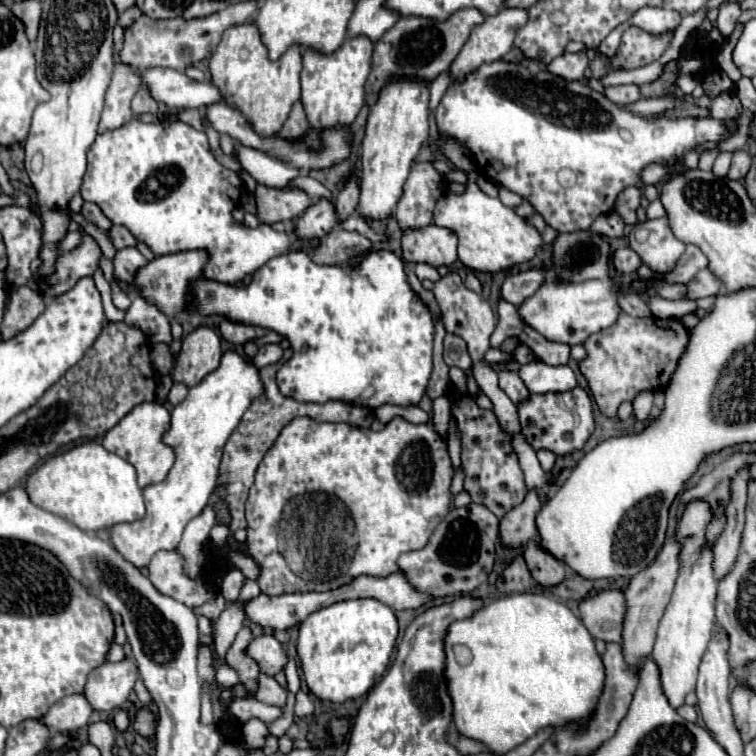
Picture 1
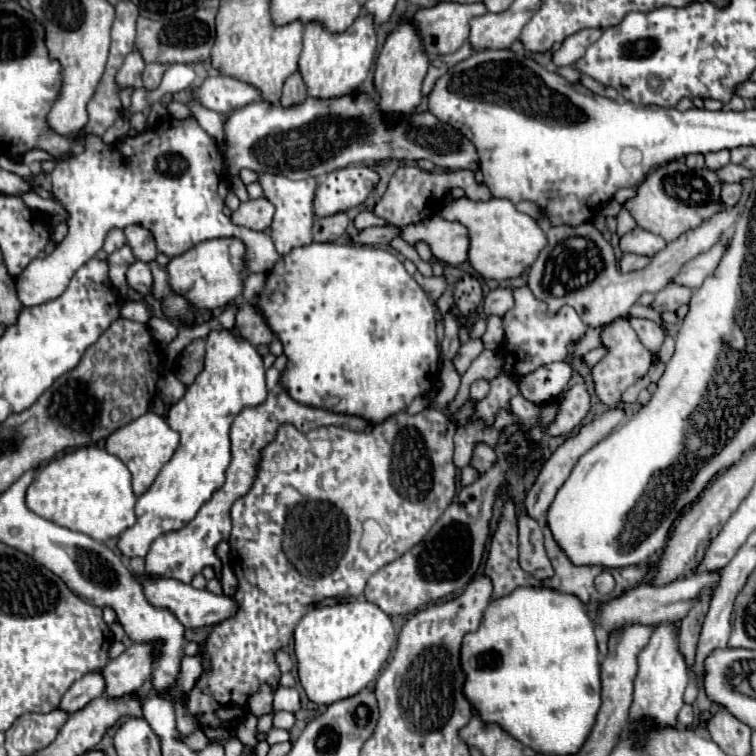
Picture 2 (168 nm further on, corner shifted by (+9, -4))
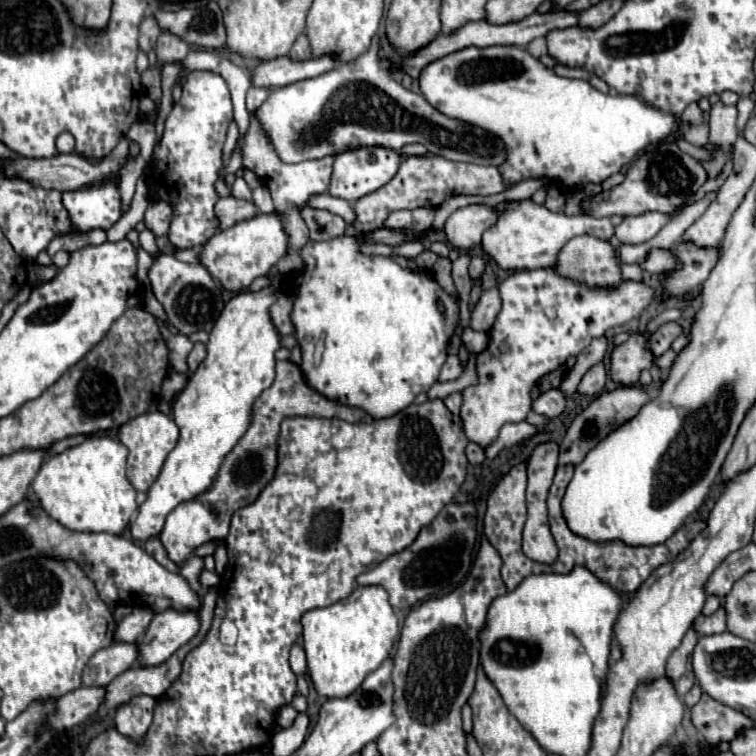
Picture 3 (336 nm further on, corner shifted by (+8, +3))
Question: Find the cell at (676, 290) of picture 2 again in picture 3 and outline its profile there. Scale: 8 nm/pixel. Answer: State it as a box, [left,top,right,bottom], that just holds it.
[461,269,657,459]

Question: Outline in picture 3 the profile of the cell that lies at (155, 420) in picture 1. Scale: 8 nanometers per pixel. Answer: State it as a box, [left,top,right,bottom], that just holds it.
[117,411,179,491]

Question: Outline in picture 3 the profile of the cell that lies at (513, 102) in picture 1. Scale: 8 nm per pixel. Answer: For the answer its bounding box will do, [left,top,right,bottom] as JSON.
[419,45,677,189]

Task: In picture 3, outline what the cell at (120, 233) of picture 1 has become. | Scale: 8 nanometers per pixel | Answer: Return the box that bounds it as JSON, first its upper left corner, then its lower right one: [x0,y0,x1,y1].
[145,201,175,237]

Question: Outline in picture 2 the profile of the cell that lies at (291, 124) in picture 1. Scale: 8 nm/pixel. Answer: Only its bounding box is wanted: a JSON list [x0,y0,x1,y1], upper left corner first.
[280,72,306,106]

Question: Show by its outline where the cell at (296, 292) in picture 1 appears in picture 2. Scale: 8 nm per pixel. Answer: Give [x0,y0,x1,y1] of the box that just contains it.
[256,242,438,424]

